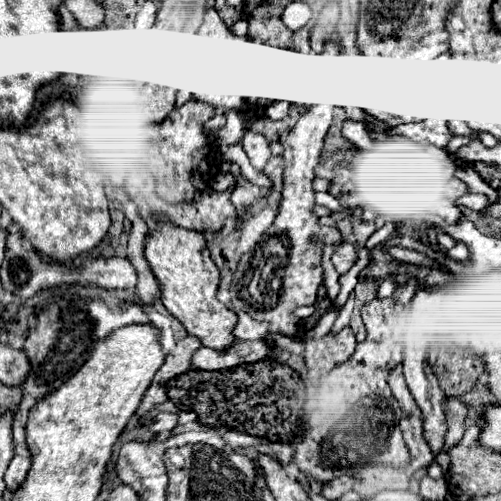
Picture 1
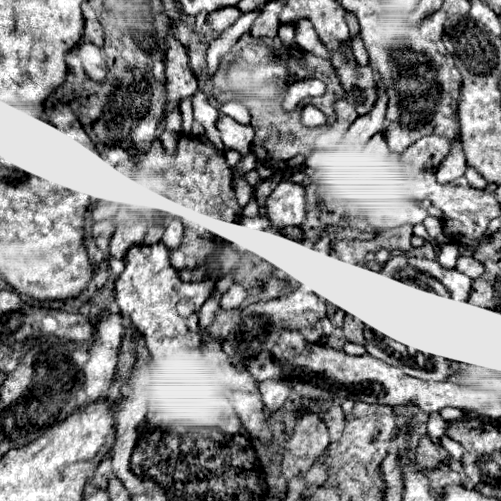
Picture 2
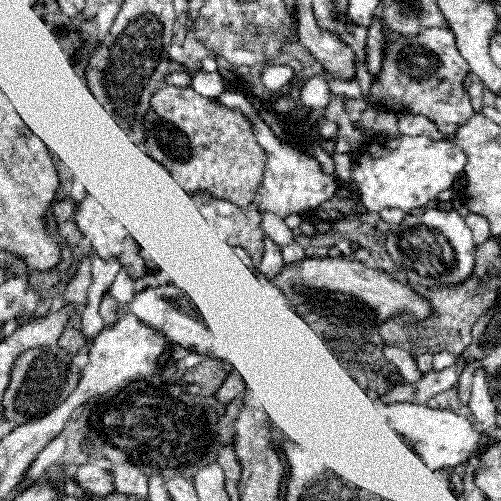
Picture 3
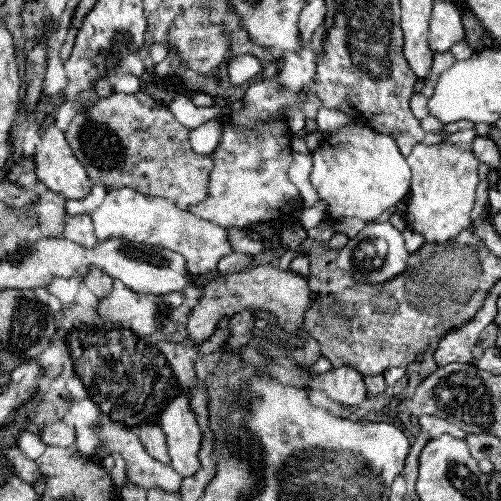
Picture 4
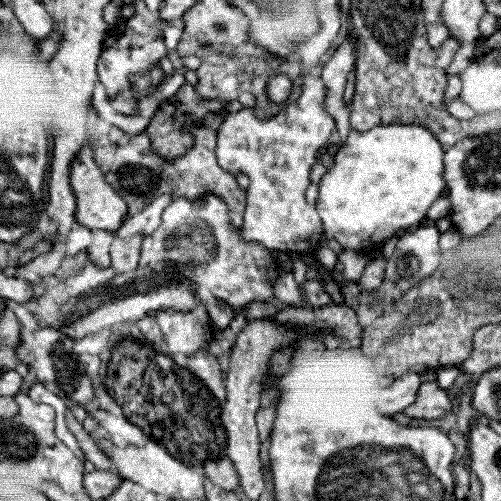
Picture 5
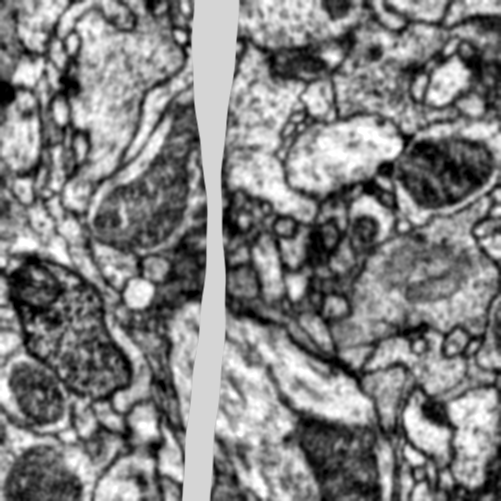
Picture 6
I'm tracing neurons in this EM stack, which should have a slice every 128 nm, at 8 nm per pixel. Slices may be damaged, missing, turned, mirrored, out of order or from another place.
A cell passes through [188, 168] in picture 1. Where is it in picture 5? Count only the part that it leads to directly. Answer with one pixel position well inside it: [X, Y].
[141, 177]

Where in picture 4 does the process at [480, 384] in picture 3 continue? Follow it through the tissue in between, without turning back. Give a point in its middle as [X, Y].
[435, 426]

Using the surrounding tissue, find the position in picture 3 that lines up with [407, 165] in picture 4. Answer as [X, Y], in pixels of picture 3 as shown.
[461, 151]

